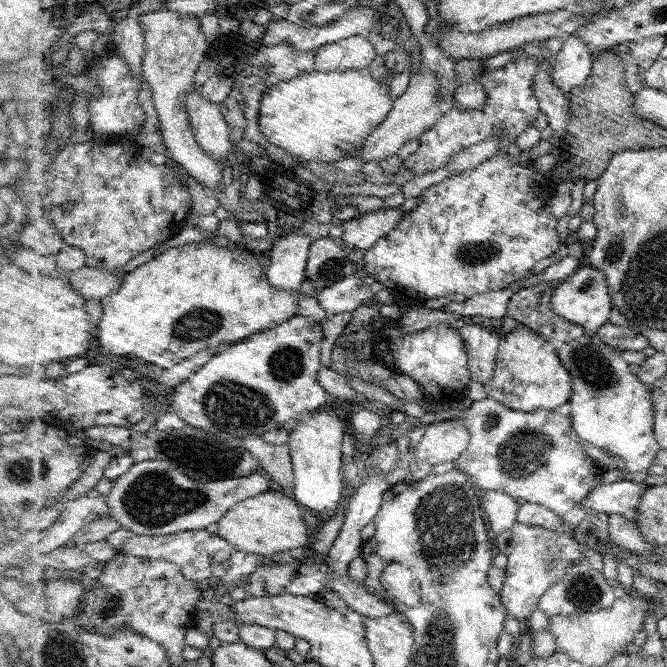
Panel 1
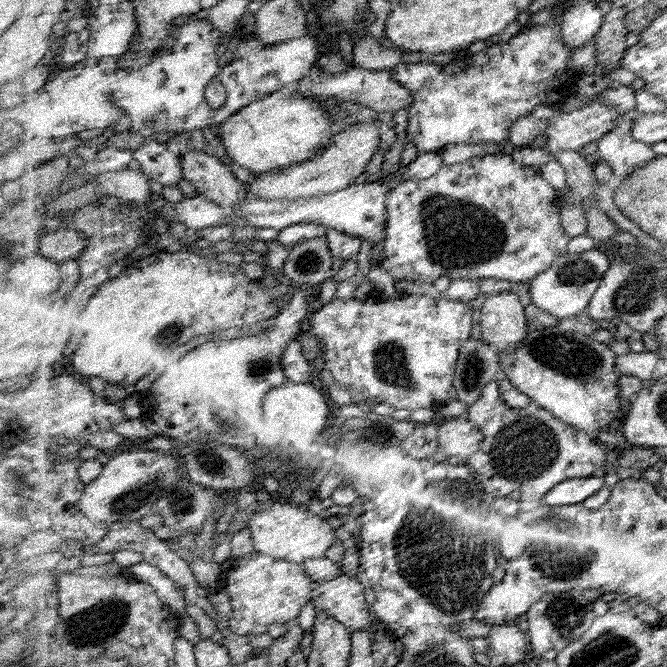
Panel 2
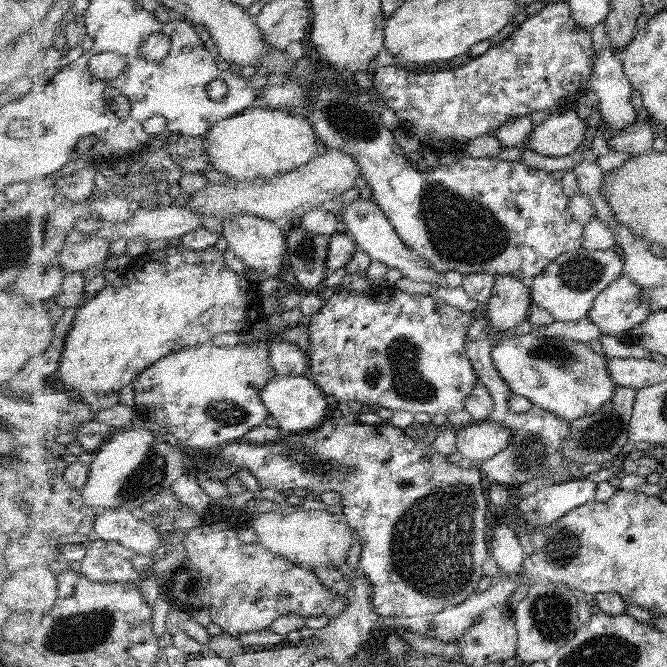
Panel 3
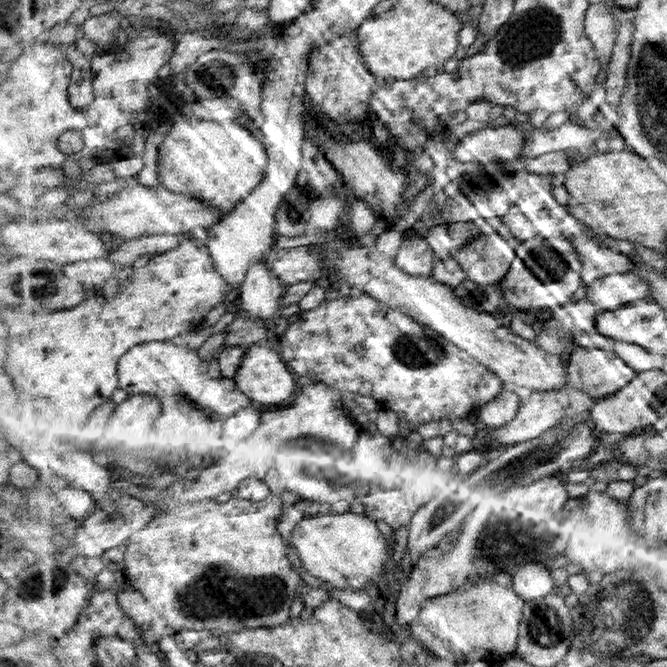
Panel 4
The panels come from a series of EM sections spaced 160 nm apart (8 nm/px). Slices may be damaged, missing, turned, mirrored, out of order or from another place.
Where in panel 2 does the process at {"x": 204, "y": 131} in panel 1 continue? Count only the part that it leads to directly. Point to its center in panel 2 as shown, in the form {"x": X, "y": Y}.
{"x": 212, "y": 177}

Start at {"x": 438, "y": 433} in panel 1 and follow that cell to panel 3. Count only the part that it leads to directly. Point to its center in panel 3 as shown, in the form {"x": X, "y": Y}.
{"x": 478, "y": 442}

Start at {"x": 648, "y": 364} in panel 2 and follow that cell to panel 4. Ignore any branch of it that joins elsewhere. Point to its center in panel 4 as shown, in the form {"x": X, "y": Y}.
{"x": 595, "y": 372}

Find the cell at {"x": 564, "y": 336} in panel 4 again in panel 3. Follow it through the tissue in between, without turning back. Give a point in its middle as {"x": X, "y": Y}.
{"x": 621, "y": 307}

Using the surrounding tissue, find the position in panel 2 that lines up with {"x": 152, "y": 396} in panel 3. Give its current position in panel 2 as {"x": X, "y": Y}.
{"x": 158, "y": 398}

